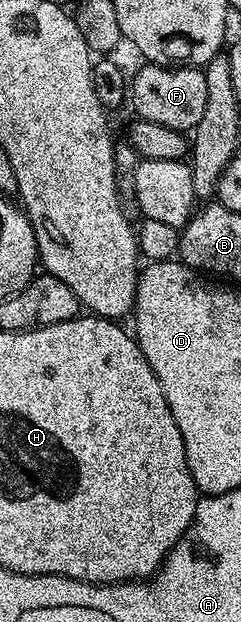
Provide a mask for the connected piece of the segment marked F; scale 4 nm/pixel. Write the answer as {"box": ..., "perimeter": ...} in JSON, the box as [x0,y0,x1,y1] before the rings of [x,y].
{"box":[130,62,206,132],"perimeter":[[[145,62],[130,79],[130,103],[136,106],[135,114],[146,121],[166,125],[175,131],[195,132],[202,113],[206,110],[206,77],[199,67],[159,67],[156,63]]]}

